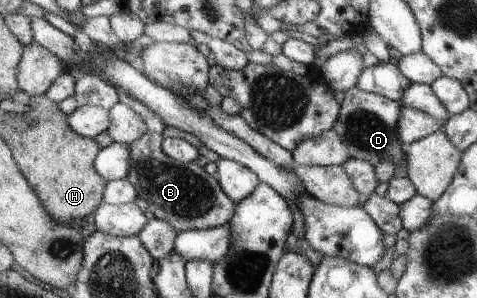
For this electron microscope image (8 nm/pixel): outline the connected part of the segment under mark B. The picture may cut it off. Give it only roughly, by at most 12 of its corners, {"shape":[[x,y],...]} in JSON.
{"shape":[[123,90],[145,122],[128,182],[175,231],[228,225],[235,203],[194,163],[162,152],[165,124]]}

